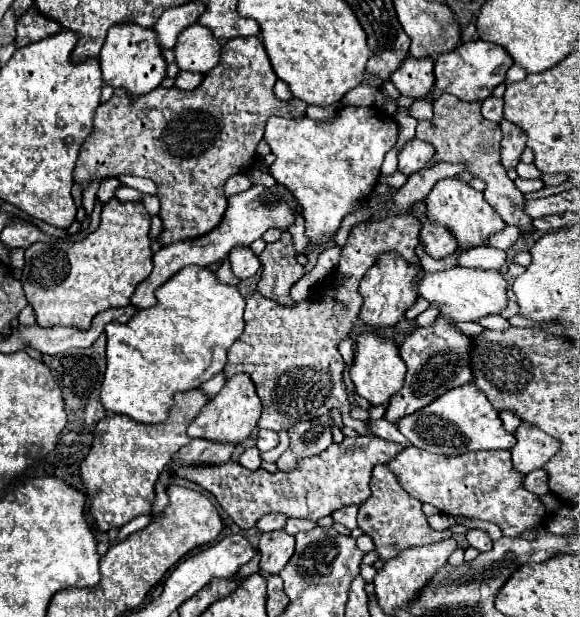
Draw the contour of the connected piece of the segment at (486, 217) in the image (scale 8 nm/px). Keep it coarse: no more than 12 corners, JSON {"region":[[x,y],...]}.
{"region":[[439,180],[425,198],[459,246],[485,246],[505,222],[469,182]]}

